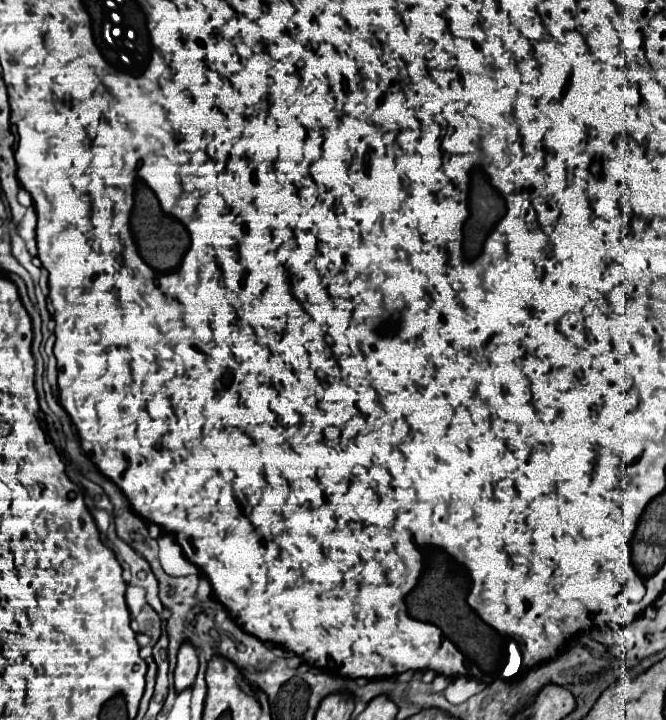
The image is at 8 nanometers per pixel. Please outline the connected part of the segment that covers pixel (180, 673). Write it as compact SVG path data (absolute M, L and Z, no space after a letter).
M189 641L181 643L177 653L177 667L175 667L175 689L183 691L191 687L195 681L197 669L199 669L199 661L197 661L195 647Z

